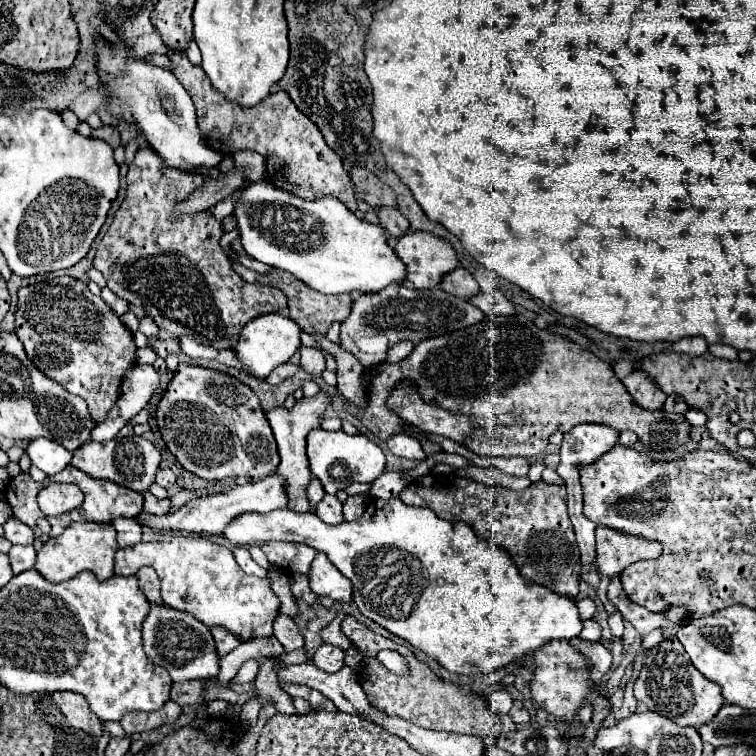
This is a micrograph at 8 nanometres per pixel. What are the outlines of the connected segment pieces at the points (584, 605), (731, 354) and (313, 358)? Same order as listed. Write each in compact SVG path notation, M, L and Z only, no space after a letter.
M580 597L580 599L576 599L576 605L578 605L580 617L582 617L584 621L590 619L590 617L594 615L594 611L596 611L596 601L590 599L590 597Z
M722 343L710 345L708 351L710 351L714 357L720 357L720 359L728 359L728 361L738 359L738 351L736 351L734 347L730 347L730 345L722 345Z
M300 347L300 355L302 355L300 365L312 377L316 377L316 375L320 375L324 371L326 363L324 363L324 355L322 355L322 349L320 347Z

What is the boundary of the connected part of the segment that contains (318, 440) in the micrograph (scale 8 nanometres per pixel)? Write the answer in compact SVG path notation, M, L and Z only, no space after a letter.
M322 427L312 429L308 433L308 459L310 459L310 471L316 479L322 481L324 491L330 495L336 495L336 491L346 489L352 481L358 483L372 483L384 473L386 457L384 451L366 435L348 435L342 429L340 431L326 431Z

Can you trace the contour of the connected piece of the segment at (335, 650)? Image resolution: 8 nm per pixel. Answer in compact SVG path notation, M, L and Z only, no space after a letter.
M322 645L314 653L312 663L326 673L336 673L344 667L344 651L340 647L334 647L334 645Z

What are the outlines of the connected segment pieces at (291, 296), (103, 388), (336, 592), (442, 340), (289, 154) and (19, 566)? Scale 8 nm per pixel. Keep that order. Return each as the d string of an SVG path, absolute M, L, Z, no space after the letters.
M234 263L234 269L236 269L236 273L240 277L244 277L250 283L264 283L264 285L272 285L272 287L278 287L280 291L284 291L284 295L288 297L290 319L296 321L306 333L314 333L316 331L316 333L322 333L324 335L334 321L342 323L348 317L348 313L350 313L352 297L348 293L344 293L344 295L324 295L324 293L316 293L316 289L308 289L308 285L304 285L302 281L296 281L296 277L292 277L290 273L284 273L282 269L280 271L276 269L276 271L268 273L268 275L260 275L256 271L250 271L250 269L246 269L240 263Z
M68 275L18 289L16 331L30 361L52 381L88 403L92 421L106 421L122 395L122 379L136 365L132 331L86 283Z
M318 553L310 565L310 589L316 595L326 595L334 601L350 601L352 585L350 581L328 561L328 555Z
M520 313L502 315L502 317L484 317L476 325L470 325L456 333L424 339L414 347L414 351L402 363L396 363L396 365L380 363L374 369L374 373L376 375L370 383L372 393L368 393L368 407L358 409L352 403L348 403L348 409L358 419L362 419L362 423L380 439L388 439L390 435L402 431L404 421L398 419L396 413L386 409L386 397L398 381L410 381L418 387L424 399L428 401L434 399L438 405L446 409L472 417L474 435L466 447L478 455L534 457L546 449L548 437L554 433L554 429L566 433L580 423L600 423L618 431L630 429L638 435L638 439L644 443L644 447L650 453L676 451L690 443L690 425L686 423L684 417L666 413L662 409L650 411L650 409L636 407L636 403L624 389L622 381L614 375L610 363L602 361L598 355L594 355L588 349L582 349L578 343L566 337L560 337L556 333L550 333L548 329L536 327L528 317Z
M168 49L166 55L170 59L170 71L194 101L198 127L210 149L222 157L234 155L238 149L252 149L266 159L264 179L270 185L290 191L307 201L316 200L322 195L334 195L350 211L355 213L358 210L354 187L342 159L328 147L320 129L304 113L300 113L300 109L296 109L288 93L278 89L254 107L240 107L238 103L226 101L212 87L202 67L190 63L186 53L172 53L172 49Z
M12 545L8 557L10 557L12 571L18 575L18 573L34 567L34 563L36 563L36 549L32 545Z

